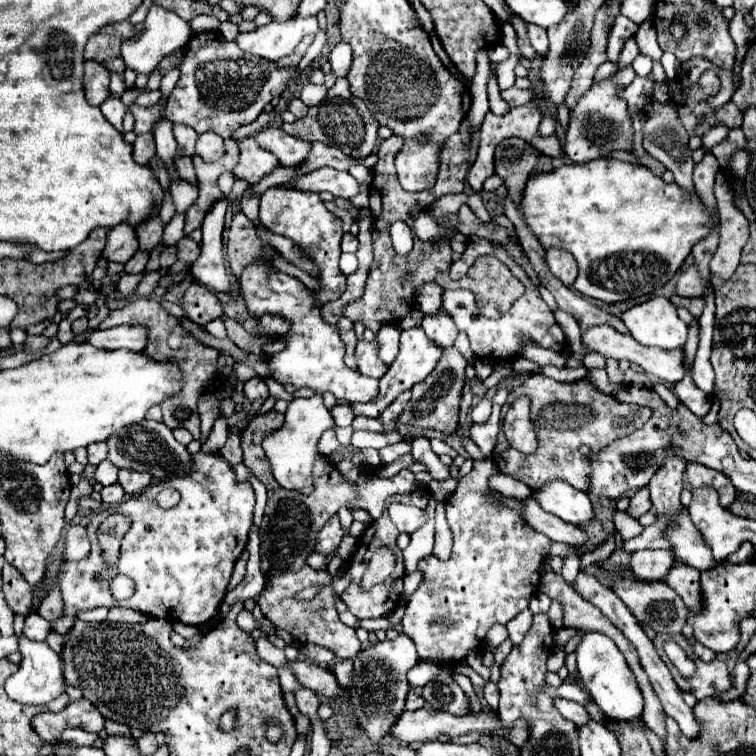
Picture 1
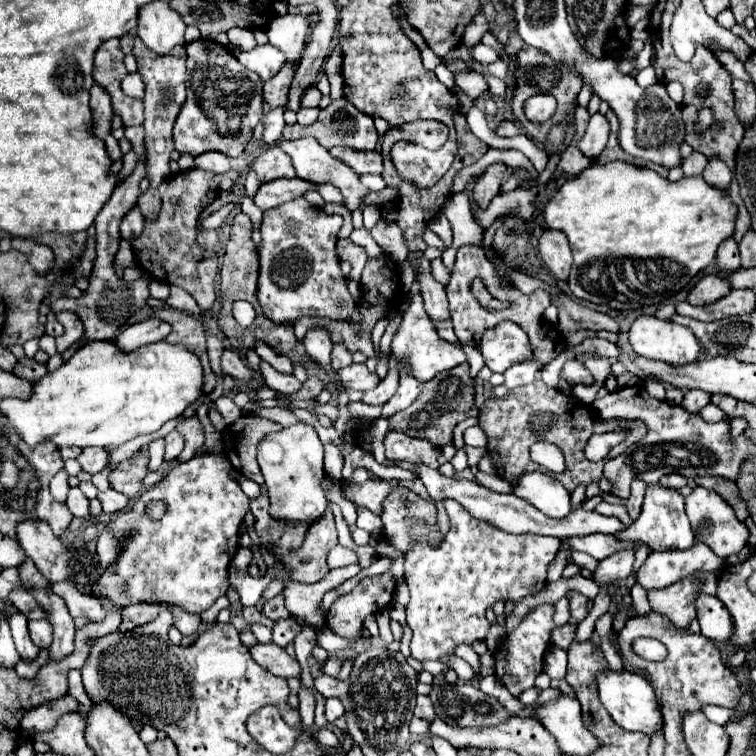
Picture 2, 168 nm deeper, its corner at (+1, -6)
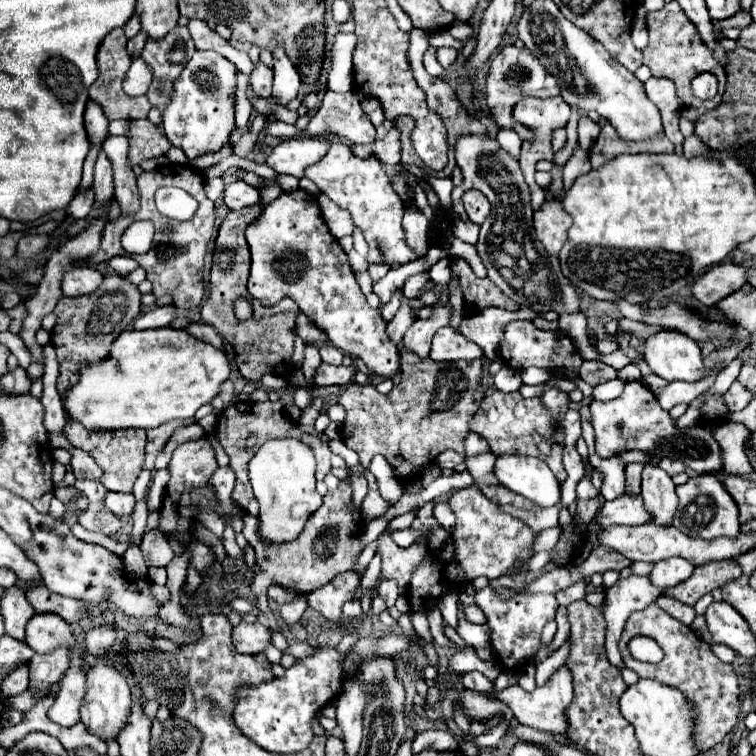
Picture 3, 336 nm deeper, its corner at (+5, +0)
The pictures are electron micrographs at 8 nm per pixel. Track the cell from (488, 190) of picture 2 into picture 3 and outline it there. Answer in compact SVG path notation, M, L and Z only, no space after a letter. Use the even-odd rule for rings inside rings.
M468 190L462 196L462 202L464 202L464 210L466 210L468 220L472 220L474 224L482 224L488 218L488 214L490 214L490 202L488 202L488 198L482 192Z

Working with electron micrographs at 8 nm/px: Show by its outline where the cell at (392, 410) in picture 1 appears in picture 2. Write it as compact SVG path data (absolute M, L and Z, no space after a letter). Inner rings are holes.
M400 372L400 384L396 394L382 406L382 418L390 418L392 414L400 412L402 408L408 408L420 394L422 384L410 374L410 372Z

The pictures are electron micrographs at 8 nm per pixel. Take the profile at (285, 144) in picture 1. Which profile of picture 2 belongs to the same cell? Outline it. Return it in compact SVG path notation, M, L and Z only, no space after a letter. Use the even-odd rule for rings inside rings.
M306 136L306 138L300 138L300 140L282 140L278 146L292 158L292 164L294 164L298 178L310 180L310 182L316 182L316 184L334 184L342 192L344 204L346 204L348 210L356 210L362 196L368 194L368 190L358 182L358 174L352 168L348 168L344 162L330 156L330 152L324 146L320 146L312 136Z

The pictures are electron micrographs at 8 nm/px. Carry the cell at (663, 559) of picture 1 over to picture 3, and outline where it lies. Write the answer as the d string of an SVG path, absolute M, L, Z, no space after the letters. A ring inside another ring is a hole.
M666 558L654 564L654 570L650 574L650 580L654 586L660 588L672 588L686 580L692 574L694 566L684 558Z

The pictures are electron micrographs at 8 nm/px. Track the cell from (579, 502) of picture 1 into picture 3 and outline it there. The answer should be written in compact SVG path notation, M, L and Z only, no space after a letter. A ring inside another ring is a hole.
M496 456L494 474L498 482L524 498L550 508L560 502L560 484L544 460L534 456Z

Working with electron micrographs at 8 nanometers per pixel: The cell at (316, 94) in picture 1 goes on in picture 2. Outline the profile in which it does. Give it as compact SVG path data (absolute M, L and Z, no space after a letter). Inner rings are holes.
M300 108L298 110L298 124L300 126L308 126L308 124L312 124L316 118L318 118L318 112L320 112L320 108Z

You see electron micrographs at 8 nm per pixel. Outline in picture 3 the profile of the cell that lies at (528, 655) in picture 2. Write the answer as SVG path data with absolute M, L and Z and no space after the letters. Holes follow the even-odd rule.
M490 586L476 590L476 604L486 614L486 626L490 632L490 644L496 650L496 662L506 670L526 664L526 660L538 652L542 628L546 622L554 620L554 608L558 608L554 594L516 594L510 600L500 600Z

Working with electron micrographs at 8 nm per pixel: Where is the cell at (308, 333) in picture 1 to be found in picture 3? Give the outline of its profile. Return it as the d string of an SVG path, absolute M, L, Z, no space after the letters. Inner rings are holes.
M402 304L402 306L398 308L396 316L388 322L388 328L386 328L390 340L398 344L398 342L402 340L402 334L406 334L406 330L414 324L414 320L416 320L416 316L412 314L410 304Z

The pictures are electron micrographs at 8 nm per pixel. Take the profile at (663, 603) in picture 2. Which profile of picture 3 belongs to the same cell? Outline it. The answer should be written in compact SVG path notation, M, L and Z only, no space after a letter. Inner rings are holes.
M736 560L710 562L710 564L694 568L694 572L688 580L680 582L674 588L664 590L664 594L684 602L686 606L694 606L704 594L708 594L716 588L722 588L726 582L740 578L740 576L742 576L742 568L738 566Z

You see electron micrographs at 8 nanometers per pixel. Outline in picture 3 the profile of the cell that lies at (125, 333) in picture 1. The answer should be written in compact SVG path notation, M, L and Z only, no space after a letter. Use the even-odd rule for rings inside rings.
M174 304L154 308L154 310L142 314L140 318L134 320L134 330L146 330L146 328L162 328L162 326L168 326L168 324L176 318L176 310L178 310L178 308L176 308Z

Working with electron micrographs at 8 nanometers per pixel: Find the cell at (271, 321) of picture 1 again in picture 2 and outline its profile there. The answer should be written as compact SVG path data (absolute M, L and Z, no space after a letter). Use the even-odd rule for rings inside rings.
M304 198L264 212L260 226L262 244L258 246L258 302L270 320L296 322L302 316L326 316L356 322L360 318L336 256L336 240L342 222L342 216L330 216Z

